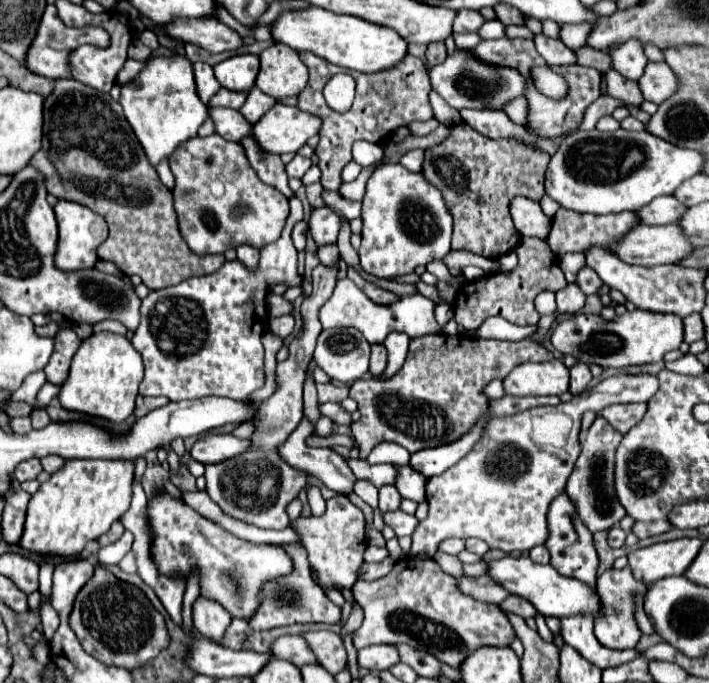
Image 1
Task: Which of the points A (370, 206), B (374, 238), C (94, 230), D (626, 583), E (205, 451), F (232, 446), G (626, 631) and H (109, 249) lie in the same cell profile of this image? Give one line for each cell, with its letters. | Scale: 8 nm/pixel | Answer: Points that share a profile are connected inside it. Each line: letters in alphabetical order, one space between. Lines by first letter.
A B
C
D G
E F
H

